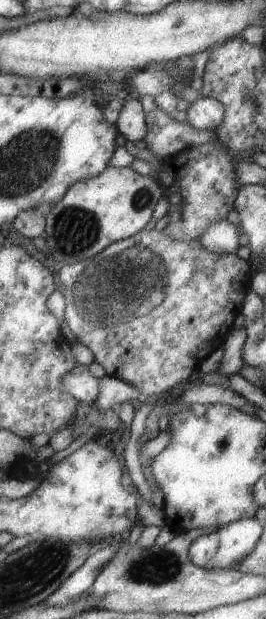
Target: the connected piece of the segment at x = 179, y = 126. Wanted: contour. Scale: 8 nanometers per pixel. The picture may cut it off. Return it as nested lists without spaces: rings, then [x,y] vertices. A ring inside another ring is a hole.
[[[151,94],[142,95],[139,100],[144,108],[146,125],[148,125],[148,133],[142,146],[147,147],[153,155],[158,155],[161,161],[189,147],[216,143],[216,135],[213,131],[199,130],[186,121],[176,121],[173,115],[164,113],[156,105],[155,97]]]

